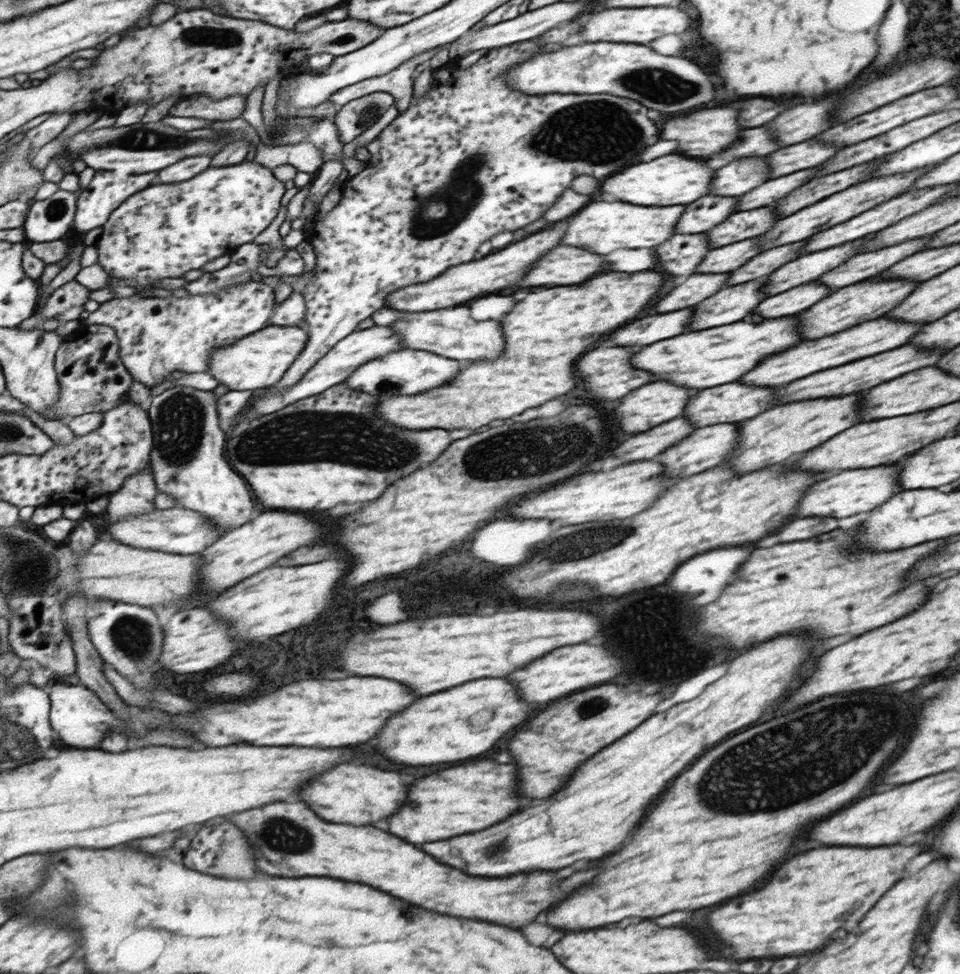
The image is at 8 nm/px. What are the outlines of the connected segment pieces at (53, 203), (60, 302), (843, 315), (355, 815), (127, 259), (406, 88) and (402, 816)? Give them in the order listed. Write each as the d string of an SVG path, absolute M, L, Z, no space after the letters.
M58 189L51 198L32 202L25 226L28 240L42 243L74 237L80 196Z
M73 280L54 292L48 304L20 327L28 330L42 328L46 318L56 318L60 323L80 320L82 312L86 312L86 304L92 300L92 291L92 288Z
M868 280L840 288L838 292L828 296L828 300L820 300L816 308L808 308L808 312L800 312L800 334L810 340L824 338L826 334L836 334L846 328L858 326L862 322L868 322L872 318L878 318L888 310L892 310L894 306L898 306L914 290L914 286L916 282L904 282L904 280L878 280L878 282Z
M344 762L340 768L332 768L332 772L324 772L320 780L312 780L304 792L300 792L302 800L312 804L324 820L346 822L346 824L372 824L382 820L398 810L406 798L408 784L396 772L384 772L372 766L358 766L354 762Z
M246 160L242 162L242 164L236 164L236 166L230 166L230 168L210 168L210 170L202 172L200 176L196 176L194 180L188 180L188 182L182 182L182 184L160 184L160 186L152 186L152 188L148 188L148 190L144 190L128 199L103 226L101 239L95 244L98 247L99 263L110 273L110 276L126 279L128 286L134 286L145 290L144 293L138 294L144 297L154 297L148 294L147 289L158 288L158 280L161 278L183 277L186 272L190 272L190 270L204 268L204 266L206 266L210 260L214 260L214 258L220 258L220 256L226 256L226 254L232 256L241 246L244 246L244 244L254 242L254 240L256 240L264 230L268 230L270 224L274 224L274 220L278 218L286 192L288 192L286 182L280 180L280 178L274 174L272 168L268 168L268 166L259 164L254 160Z
M439 48L426 50L424 53L415 56L415 59L408 61L408 63L387 75L376 76L375 79L364 80L362 83L342 88L330 97L330 101L338 107L344 107L357 98L372 93L387 92L394 97L393 102L400 113L407 112L413 96L412 86L417 75L418 66L424 62L429 62L440 50Z
M492 760L452 766L436 774L422 776L412 784L412 800L408 800L392 820L388 820L388 832L404 836L404 840L412 840L412 844L424 844L484 830L516 812L518 796L514 788L516 766Z

